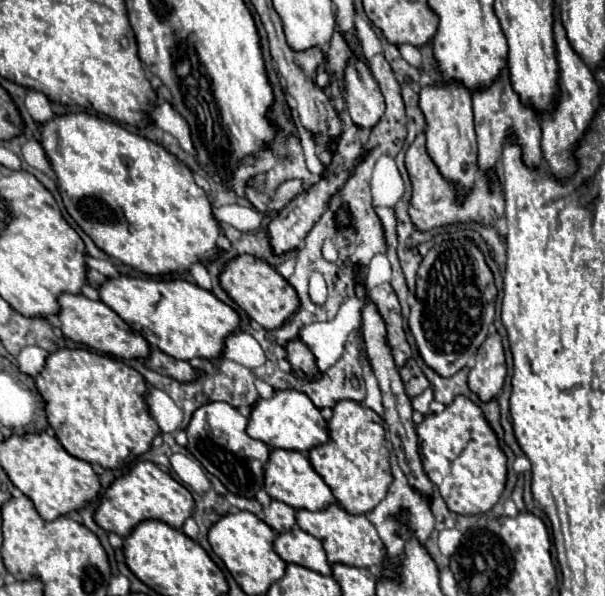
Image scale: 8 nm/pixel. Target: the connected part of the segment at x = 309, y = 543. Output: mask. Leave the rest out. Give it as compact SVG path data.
M298 526L276 536L274 552L284 562L300 564L300 566L320 572L324 576L330 574L330 564L326 560L326 552L322 548L322 542L318 538L302 532Z

